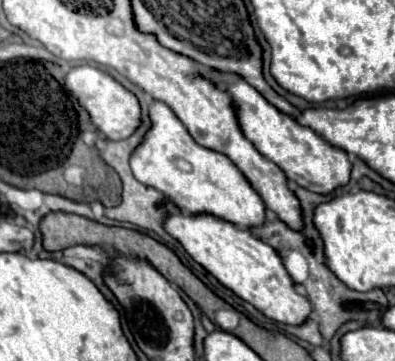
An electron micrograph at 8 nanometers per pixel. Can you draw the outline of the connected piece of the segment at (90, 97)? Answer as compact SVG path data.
M75 66L67 72L63 86L69 94L73 94L77 98L81 108L85 108L85 112L89 114L93 126L103 136L107 136L111 140L127 138L139 126L141 108L139 108L137 98L127 88L123 88L115 78L111 78L107 72L103 72L95 66Z

